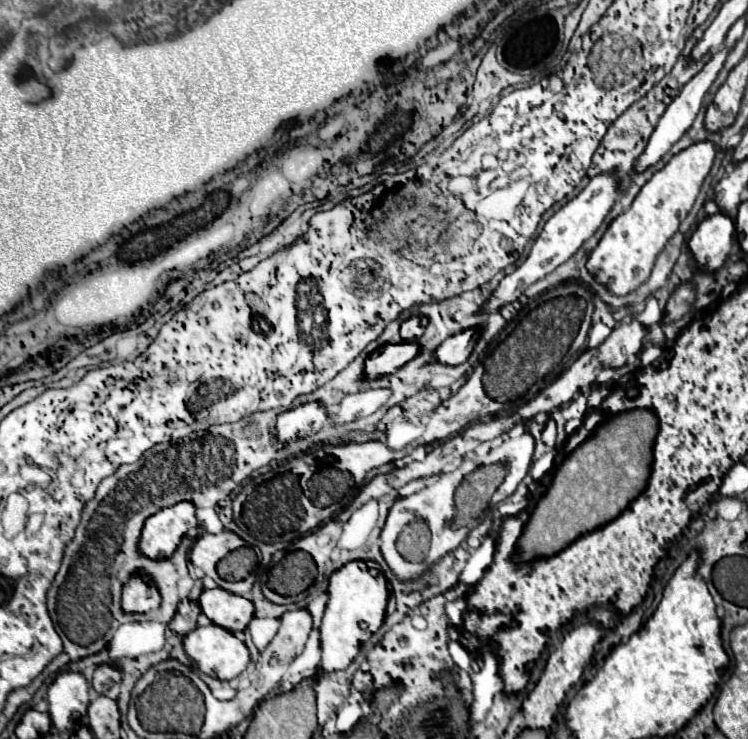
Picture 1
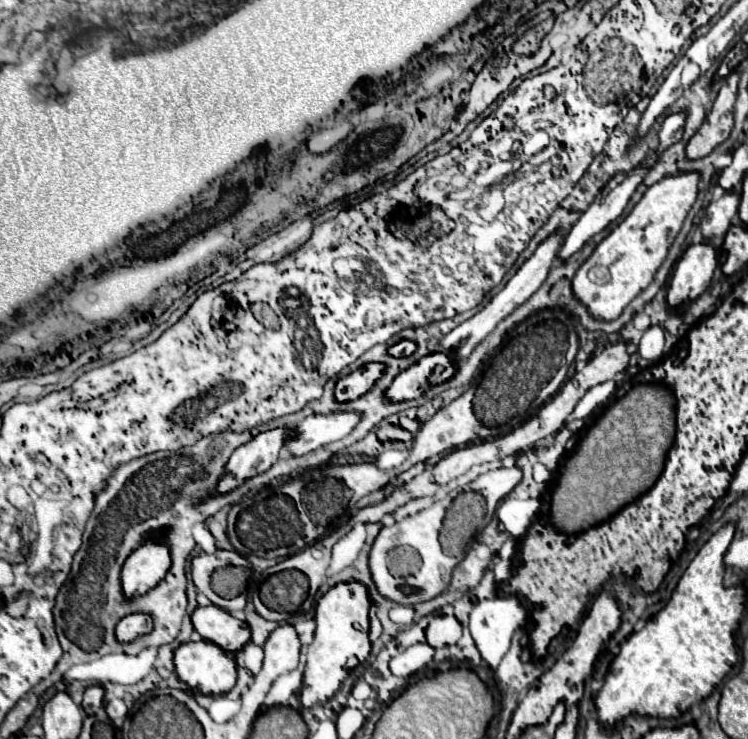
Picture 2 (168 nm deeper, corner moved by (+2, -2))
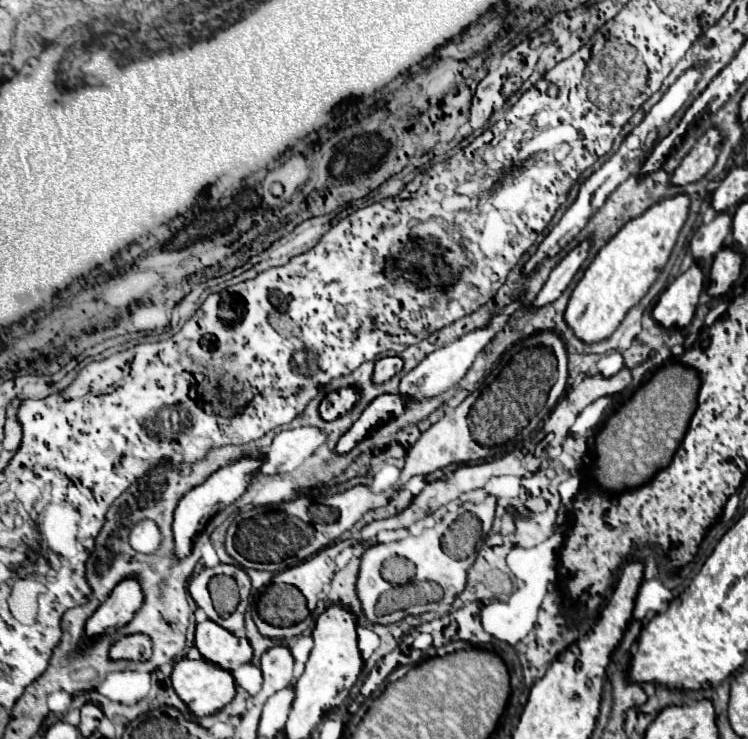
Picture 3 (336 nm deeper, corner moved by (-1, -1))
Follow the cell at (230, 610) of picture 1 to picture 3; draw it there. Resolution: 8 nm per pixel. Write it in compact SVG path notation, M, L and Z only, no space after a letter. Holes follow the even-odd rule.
M204 620L196 624L196 642L200 654L218 664L224 670L234 670L236 666L252 660L252 646L248 638L238 638L214 620Z

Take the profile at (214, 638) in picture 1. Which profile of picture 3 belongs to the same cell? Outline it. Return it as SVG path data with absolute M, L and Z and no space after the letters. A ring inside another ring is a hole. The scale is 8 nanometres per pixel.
M182 658L174 664L174 670L170 674L172 686L176 694L186 702L186 706L196 714L196 716L206 716L222 710L236 694L236 684L230 672L224 672L224 668L216 668L216 664L208 664L208 660L198 658Z

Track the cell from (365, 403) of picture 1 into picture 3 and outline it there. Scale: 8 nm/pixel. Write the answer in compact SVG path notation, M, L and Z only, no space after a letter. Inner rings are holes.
M298 426L280 432L266 454L266 462L260 466L260 474L296 470L318 446L326 442L326 438L328 436L324 436L316 426Z

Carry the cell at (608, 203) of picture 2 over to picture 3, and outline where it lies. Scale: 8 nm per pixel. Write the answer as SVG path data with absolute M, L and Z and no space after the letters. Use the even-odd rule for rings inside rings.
M588 238L582 240L578 246L574 246L558 264L556 268L550 272L550 278L548 282L544 284L544 288L540 290L540 294L536 296L536 300L532 302L534 308L540 308L540 306L546 306L550 302L554 302L562 292L564 288L570 284L570 280L574 278L574 274L578 272L578 268L582 266L582 262L586 260L588 256Z

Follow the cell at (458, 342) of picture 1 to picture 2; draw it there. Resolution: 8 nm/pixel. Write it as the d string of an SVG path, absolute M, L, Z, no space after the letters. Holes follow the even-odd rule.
M445 353L427 355L417 365L399 373L385 391L385 397L391 403L399 403L405 399L419 399L433 385L447 381L455 373L455 369L457 365L453 363L451 357L445 357Z

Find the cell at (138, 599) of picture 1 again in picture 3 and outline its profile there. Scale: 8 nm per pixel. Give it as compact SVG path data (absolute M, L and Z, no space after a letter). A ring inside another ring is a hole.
M142 632L116 640L110 648L112 660L148 660L152 654L152 642Z

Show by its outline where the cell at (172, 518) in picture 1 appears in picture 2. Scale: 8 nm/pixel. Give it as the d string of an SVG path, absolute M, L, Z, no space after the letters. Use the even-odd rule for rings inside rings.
M147 539L137 551L133 551L121 571L123 597L139 597L153 589L169 571L171 557L167 545Z

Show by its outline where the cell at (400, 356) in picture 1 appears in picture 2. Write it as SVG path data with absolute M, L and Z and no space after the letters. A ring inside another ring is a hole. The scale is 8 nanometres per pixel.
M367 363L363 367L359 367L357 371L349 373L347 377L339 379L335 385L335 401L347 403L347 401L353 401L353 399L359 399L361 395L365 395L375 385L377 377L381 377L381 369L383 369L383 365Z

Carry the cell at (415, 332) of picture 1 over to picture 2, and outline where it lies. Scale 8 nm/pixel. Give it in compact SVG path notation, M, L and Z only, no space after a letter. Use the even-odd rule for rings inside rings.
M403 339L403 341L399 341L399 343L395 343L393 347L389 347L389 355L393 355L393 357L409 357L413 351L417 349L417 345L413 343L413 341L407 341L407 339Z

